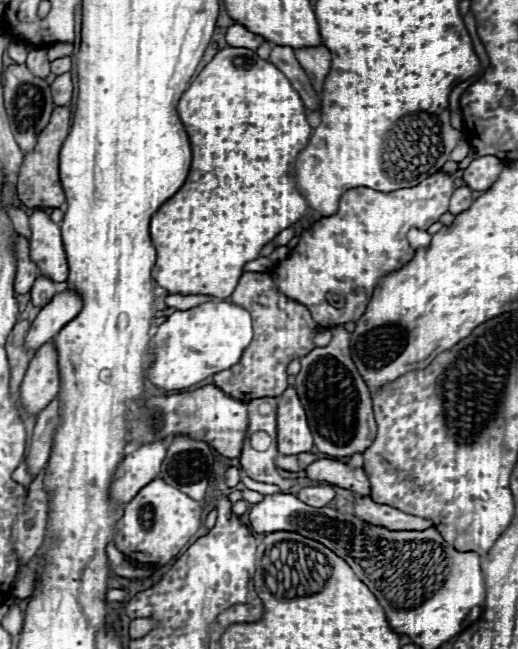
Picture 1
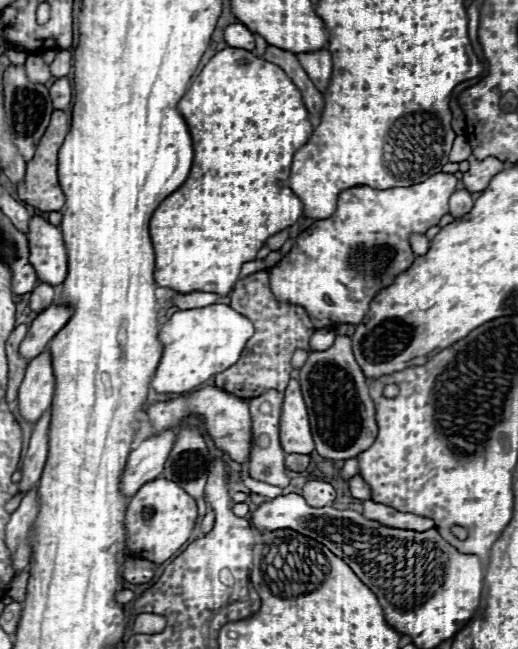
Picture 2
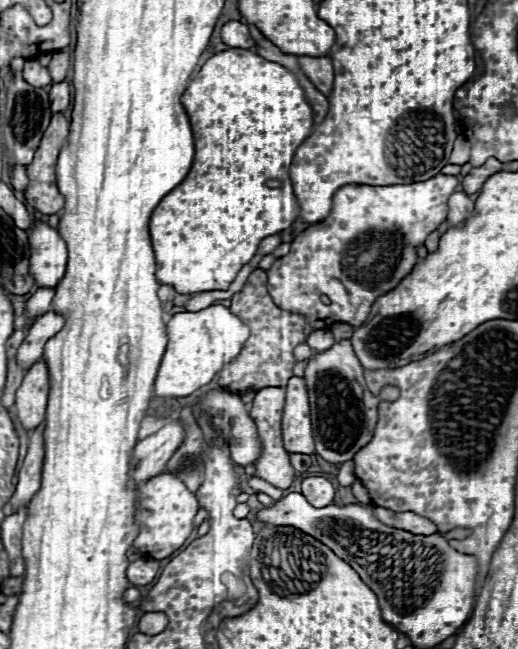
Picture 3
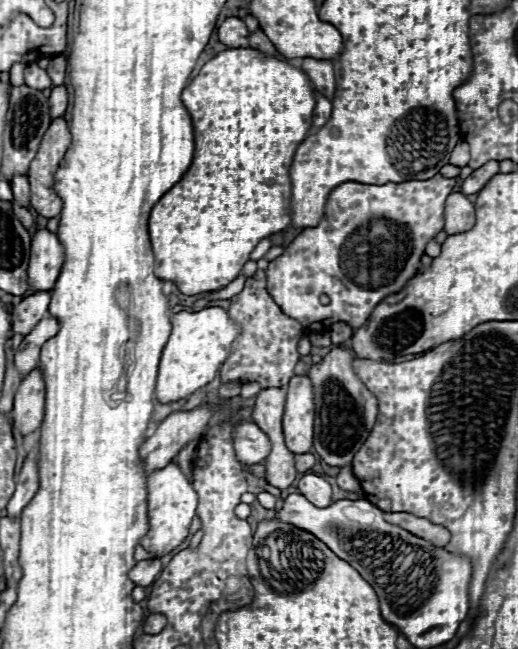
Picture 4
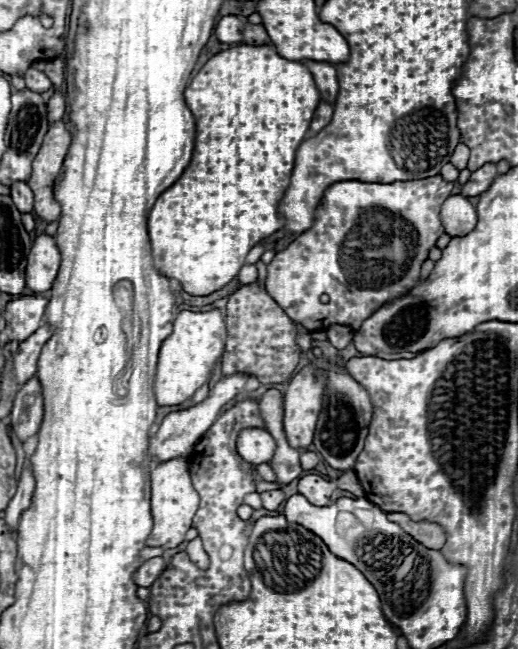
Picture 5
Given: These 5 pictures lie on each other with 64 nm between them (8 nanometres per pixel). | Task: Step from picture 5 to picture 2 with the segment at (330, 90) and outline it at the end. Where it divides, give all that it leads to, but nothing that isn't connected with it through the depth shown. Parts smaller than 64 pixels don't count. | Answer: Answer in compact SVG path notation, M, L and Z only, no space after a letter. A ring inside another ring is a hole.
M326 48L316 50L316 52L298 52L296 54L302 68L306 70L306 74L310 76L310 80L314 82L314 86L324 92L330 80L330 72L332 72L332 60L330 60L330 52Z

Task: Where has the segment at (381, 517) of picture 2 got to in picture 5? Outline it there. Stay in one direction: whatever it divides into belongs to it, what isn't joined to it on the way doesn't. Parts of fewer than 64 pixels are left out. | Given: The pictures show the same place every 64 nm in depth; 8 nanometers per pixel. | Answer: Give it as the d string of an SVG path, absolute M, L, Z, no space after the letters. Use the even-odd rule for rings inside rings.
M392 512L392 514L388 514L388 518L392 522L396 522L396 524L400 524L410 536L414 536L426 548L442 550L442 546L446 542L446 532L442 530L442 526L432 524L432 522L414 522L406 514L402 514L402 512Z

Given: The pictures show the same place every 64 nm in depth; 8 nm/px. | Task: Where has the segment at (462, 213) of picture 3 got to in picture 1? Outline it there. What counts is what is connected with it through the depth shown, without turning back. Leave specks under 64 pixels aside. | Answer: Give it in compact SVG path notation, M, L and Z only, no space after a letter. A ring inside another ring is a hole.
M468 186L456 188L452 194L452 200L450 200L450 212L456 216L456 214L468 210L470 204L472 204L472 190Z

